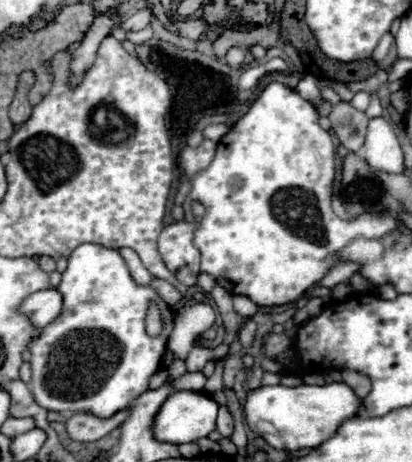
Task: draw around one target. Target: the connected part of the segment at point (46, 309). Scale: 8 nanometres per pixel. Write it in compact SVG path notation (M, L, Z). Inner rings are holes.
M46 289L46 291L36 291L28 295L18 311L26 315L32 323L32 327L46 327L50 321L54 321L60 311L62 311L62 295L56 289Z

